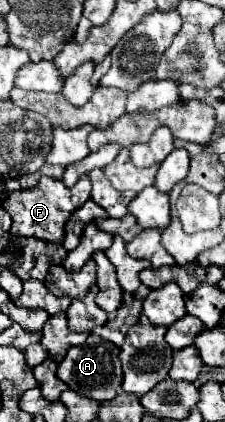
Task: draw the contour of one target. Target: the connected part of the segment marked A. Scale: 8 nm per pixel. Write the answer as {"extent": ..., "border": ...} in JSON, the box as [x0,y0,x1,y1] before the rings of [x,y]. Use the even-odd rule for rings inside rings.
{"extent":[57,334,123,402],"border":[[[89,334],[87,340],[81,346],[73,346],[63,362],[57,368],[57,376],[77,394],[87,396],[91,400],[97,402],[105,402],[111,400],[119,394],[121,390],[121,382],[123,382],[123,370],[121,370],[121,362],[119,362],[119,348],[115,344],[111,344],[109,340],[97,336],[97,334]]]}

